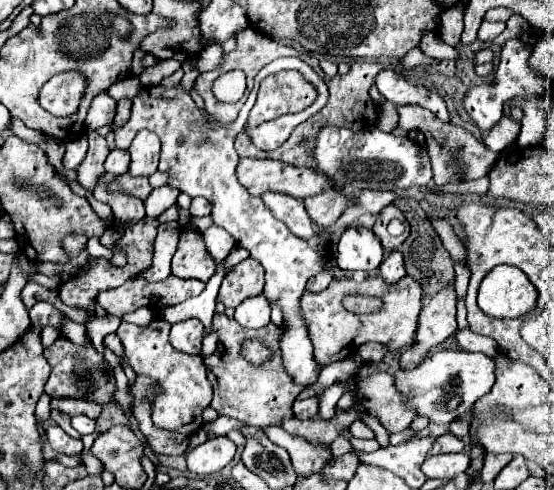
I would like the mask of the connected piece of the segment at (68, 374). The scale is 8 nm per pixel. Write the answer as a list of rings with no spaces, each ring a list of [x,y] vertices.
[[[60,337],[52,347],[44,349],[44,357],[52,367],[50,379],[46,383],[46,393],[50,397],[82,397],[96,401],[100,405],[108,403],[114,393],[114,377],[106,375],[104,359],[94,347],[76,347],[68,339]]]

